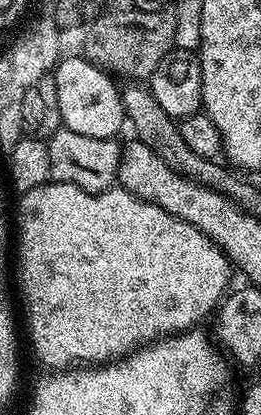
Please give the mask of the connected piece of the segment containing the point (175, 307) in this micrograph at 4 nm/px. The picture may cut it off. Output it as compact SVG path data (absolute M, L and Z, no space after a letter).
M50 180L43 187L35 187L31 191L20 194L17 201L17 265L21 268L21 289L25 292L25 313L29 316L29 341L33 344L33 353L46 365L49 371L64 371L74 367L92 367L120 359L140 349L142 345L150 345L152 341L160 341L162 337L171 337L174 333L184 333L202 324L201 320L212 314L221 305L223 298L230 292L229 269L231 262L220 248L203 231L196 229L183 219L175 219L163 207L155 207L155 203L147 203L127 190L114 187L101 193L88 193L71 183L59 183Z

